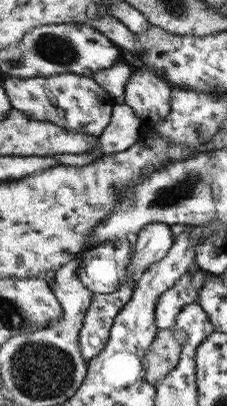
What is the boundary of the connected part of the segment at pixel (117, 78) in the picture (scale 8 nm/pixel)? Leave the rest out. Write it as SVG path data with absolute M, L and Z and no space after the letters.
M119 60L111 69L96 73L94 78L112 95L115 104L123 105L127 103L127 86L135 73L130 62Z

